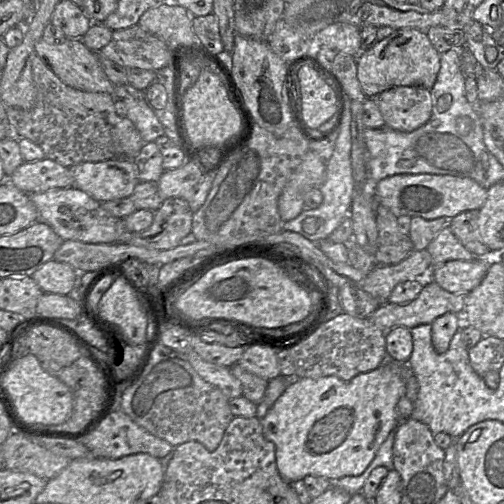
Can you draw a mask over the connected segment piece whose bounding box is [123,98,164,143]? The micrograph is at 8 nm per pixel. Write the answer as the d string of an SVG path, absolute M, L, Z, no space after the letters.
M124 98L126 117L135 125L144 143L164 135L164 129L145 99Z

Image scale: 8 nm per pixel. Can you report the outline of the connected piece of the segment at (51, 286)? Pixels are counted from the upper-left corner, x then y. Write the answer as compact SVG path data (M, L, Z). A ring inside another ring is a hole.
M50 260L42 265L31 277L44 293L70 295L78 272L68 263Z

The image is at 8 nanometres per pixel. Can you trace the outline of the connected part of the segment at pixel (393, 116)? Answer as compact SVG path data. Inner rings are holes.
M396 86L371 97L378 106L385 126L399 132L412 132L432 116L430 89Z

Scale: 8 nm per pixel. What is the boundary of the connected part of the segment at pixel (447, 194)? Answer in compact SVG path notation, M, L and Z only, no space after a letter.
M396 174L380 180L374 195L377 203L388 208L396 217L421 217L432 220L453 218L470 210L479 210L486 201L487 189L466 177L436 174Z

